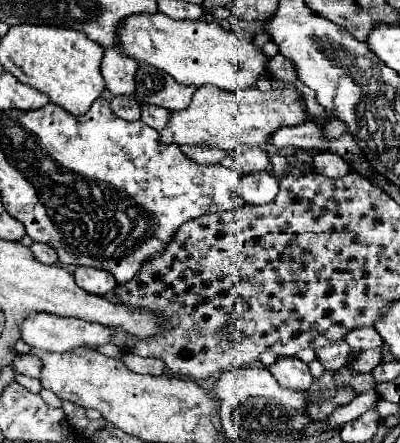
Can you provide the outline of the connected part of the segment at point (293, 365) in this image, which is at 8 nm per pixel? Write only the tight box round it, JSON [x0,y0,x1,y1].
[268,357,314,391]

